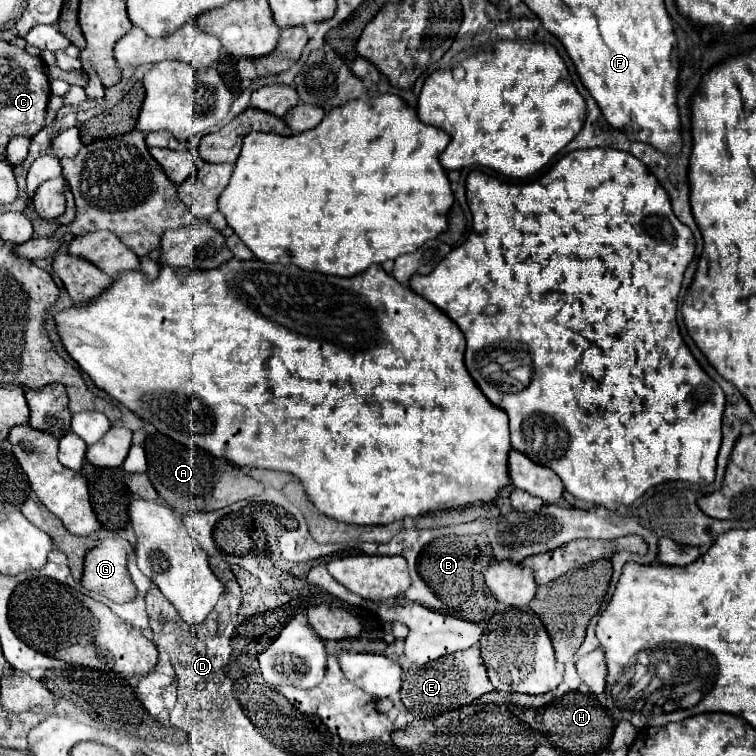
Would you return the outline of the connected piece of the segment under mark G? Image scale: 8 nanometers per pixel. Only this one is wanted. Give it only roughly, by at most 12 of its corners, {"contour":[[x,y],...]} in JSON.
{"contour":[[105,538],[85,556],[81,584],[113,602],[137,588],[127,572],[133,546]]}

